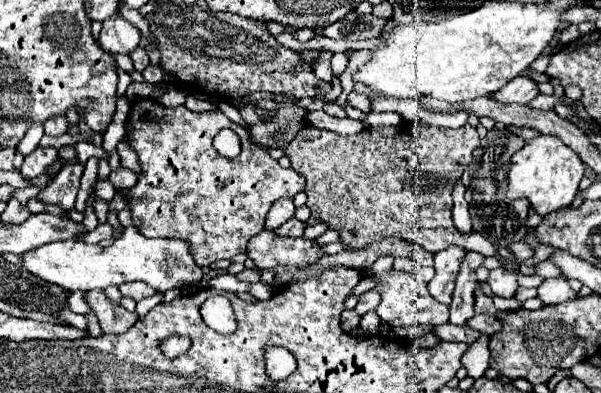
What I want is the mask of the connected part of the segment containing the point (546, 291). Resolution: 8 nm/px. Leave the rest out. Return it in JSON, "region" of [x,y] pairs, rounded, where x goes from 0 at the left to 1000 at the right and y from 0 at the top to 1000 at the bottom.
{"region":[[[907,710],[894,740],[907,776],[927,776],[927,771],[960,756],[960,740],[947,730],[943,710]]]}

